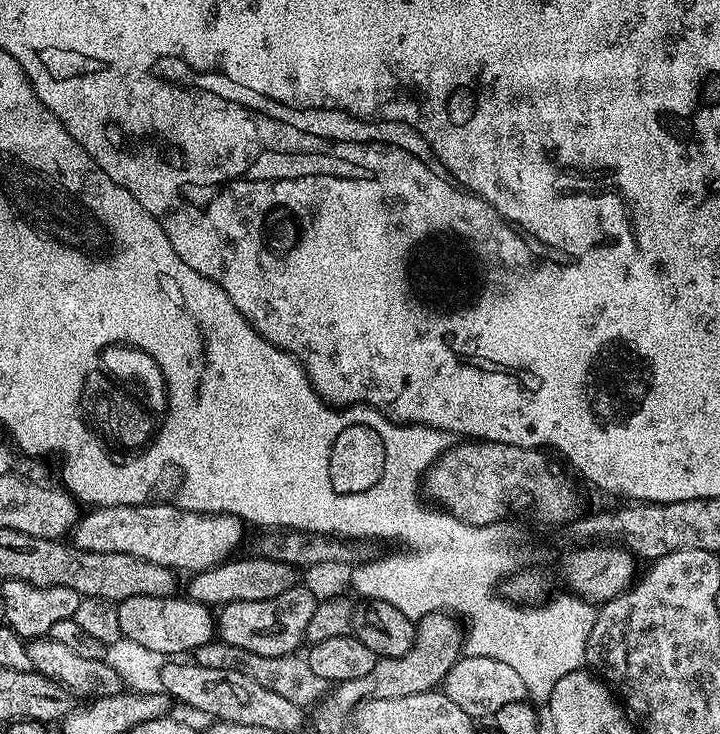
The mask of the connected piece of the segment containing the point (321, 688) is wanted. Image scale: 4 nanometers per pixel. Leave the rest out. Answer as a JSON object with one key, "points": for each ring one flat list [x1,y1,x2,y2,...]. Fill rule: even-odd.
{"points":[[214,638,206,646,198,646,194,653,194,661,198,666,208,666,211,669,241,671,248,678,254,679,267,690,274,690,280,697,301,706,312,706,324,699,330,691,326,678,318,678,308,669,308,661,303,655,263,656,250,654,250,650,238,650,238,646,225,644,223,640]]}

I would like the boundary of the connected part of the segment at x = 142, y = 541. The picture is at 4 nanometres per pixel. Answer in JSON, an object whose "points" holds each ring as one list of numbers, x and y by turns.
{"points":[[172,502,123,504,85,511,70,533,77,548,94,554,134,554,158,566,166,566,177,573,195,574,223,564,236,547,245,543,244,521,225,512,205,514,177,508]]}

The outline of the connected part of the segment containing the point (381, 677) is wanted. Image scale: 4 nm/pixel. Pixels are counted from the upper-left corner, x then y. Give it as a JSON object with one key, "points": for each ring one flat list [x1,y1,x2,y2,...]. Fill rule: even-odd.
{"points":[[441,612,424,616,416,624,414,646,406,650,398,658,377,659,374,666,374,680,392,682,394,678,406,678,408,690,416,690,416,694,439,689,444,682,444,675,456,665,462,655,462,628,457,617]]}

